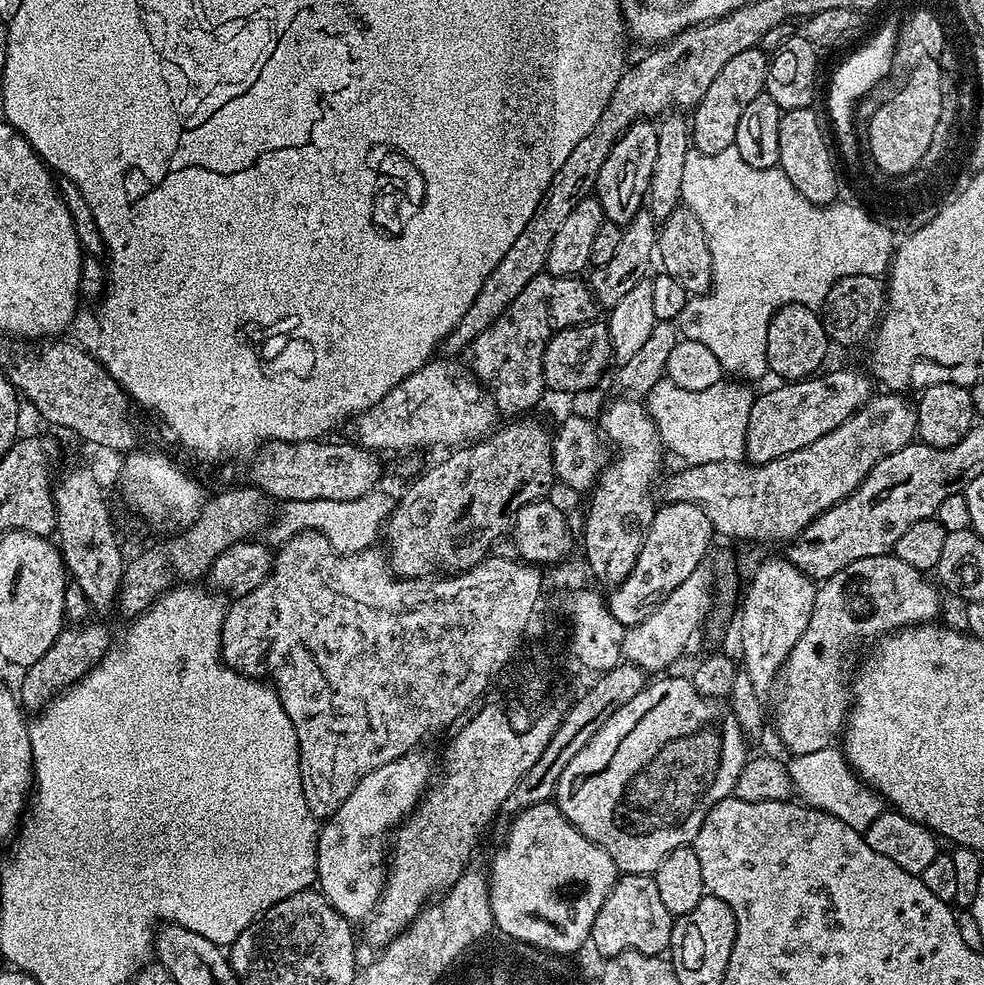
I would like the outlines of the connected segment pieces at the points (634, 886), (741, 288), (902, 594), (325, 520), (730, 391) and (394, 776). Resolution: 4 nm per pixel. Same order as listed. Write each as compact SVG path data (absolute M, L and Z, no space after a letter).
M630 872L617 879L606 902L602 902L602 910L598 910L598 918L594 918L590 939L604 958L623 952L659 956L669 951L673 923L670 910L666 910L662 898L658 895L655 879L642 872Z
M733 146L726 150L718 150L718 154L706 154L689 150L686 154L686 167L682 170L682 201L702 222L702 230L706 230L706 242L710 246L712 255L712 286L707 294L696 294L689 299L688 305L682 310L678 321L678 332L685 340L700 342L718 358L723 371L729 377L736 378L738 374L750 372L753 368L762 368L767 365L766 354L766 330L770 326L770 318L784 304L804 304L807 308L819 309L823 305L826 294L843 278L843 276L880 276L889 267L890 257L894 251L893 233L889 228L880 224L875 216L865 210L859 203L833 202L823 206L811 204L802 194L794 190L790 178L780 171L779 167L755 168L746 162L742 162L742 154Z
M889 554L858 558L817 587L809 625L778 676L781 688L776 692L776 732L793 757L829 747L845 727L850 684L847 679L844 681L839 656L848 640L880 638L939 617L936 615L940 612L941 593L924 580L927 580L925 573L914 566L906 566L895 554Z
M376 488L362 498L346 499L308 499L306 502L297 500L285 501L282 512L278 516L278 532L282 538L287 538L303 531L316 531L322 533L331 542L331 546L341 555L360 552L371 547L383 526L387 523L389 515L396 508L395 495L382 492Z
M665 378L648 391L646 407L656 423L660 443L671 455L681 456L685 465L745 459L746 422L750 422L754 392L736 384L740 382L728 383L732 384L721 382L706 390L686 390Z
M420 750L407 752L402 758L386 762L386 766L366 774L350 798L346 798L319 829L316 838L318 888L347 920L363 921L380 900L386 879L386 841L393 829L416 811L416 805L433 779L432 764L422 753Z

